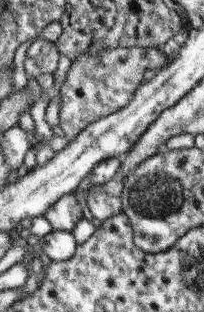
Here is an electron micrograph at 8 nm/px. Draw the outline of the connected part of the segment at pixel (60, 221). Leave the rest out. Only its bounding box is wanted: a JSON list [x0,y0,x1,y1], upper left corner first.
[42,193,82,232]

